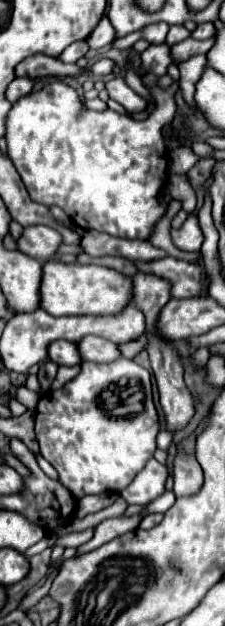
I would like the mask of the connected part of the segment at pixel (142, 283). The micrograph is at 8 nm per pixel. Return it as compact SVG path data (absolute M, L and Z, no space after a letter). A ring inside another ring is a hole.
M135 274L131 278L131 302L145 314L147 330L153 328L153 320L157 320L157 312L169 302L169 284L167 280L155 278L151 274Z

